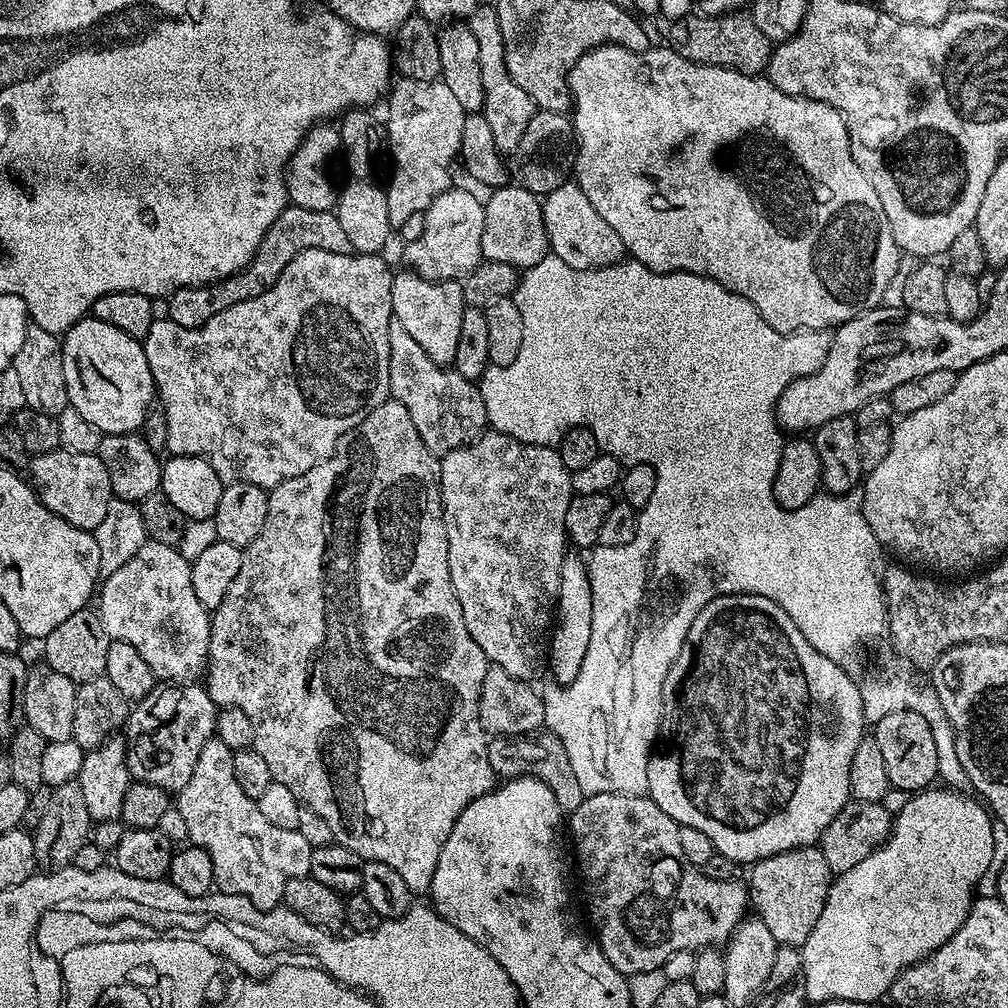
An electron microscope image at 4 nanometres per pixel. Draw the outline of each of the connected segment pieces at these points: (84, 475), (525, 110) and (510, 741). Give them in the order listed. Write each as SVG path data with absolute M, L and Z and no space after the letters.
M65 448L47 452L41 456L32 456L30 460L30 483L36 497L45 504L58 518L78 526L82 530L95 533L96 527L106 518L106 509L114 499L110 486L110 473L102 466L100 457L95 452L74 454Z
M482 2L467 18L470 30L474 30L474 39L478 42L478 66L482 70L482 90L484 91L484 107L482 115L490 125L490 131L501 154L511 154L514 146L518 146L530 118L538 111L536 103L510 78L510 70L506 70L506 50L502 42L502 30L498 26L498 14L491 3Z
M541 730L535 734L515 738L492 736L488 741L488 757L497 777L532 776L538 782L550 786L550 794L554 794L561 813L571 814L578 810L578 806L582 806L584 791L570 767L570 758L566 758L566 746L562 746L562 742L554 733Z

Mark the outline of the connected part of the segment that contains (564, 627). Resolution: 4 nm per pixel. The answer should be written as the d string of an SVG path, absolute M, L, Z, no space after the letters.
M566 554L562 558L562 574L558 586L554 623L550 629L550 639L546 649L547 667L552 667L552 676L556 679L553 681L560 686L574 682L578 670L582 670L582 658L586 658L586 646L590 644L592 595L588 566L585 557L580 556Z

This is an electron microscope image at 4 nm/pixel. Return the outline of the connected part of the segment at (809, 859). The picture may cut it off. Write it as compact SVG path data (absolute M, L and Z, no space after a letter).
M819 847L795 848L782 854L774 854L770 858L762 858L751 865L749 876L746 876L751 907L756 908L755 915L764 923L766 930L774 934L777 945L786 948L800 948L810 938L810 930L814 930L818 917L822 914L822 906L826 906L826 898L830 894L830 886L834 873L826 866L826 858L822 858Z

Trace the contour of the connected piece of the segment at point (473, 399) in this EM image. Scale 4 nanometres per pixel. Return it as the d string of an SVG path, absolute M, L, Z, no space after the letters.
M392 319L388 327L390 334L390 396L402 402L410 410L410 419L422 434L422 442L432 452L443 454L461 448L475 440L488 428L486 406L482 402L479 387L473 381L462 378L455 367L441 366L410 338L402 322Z

